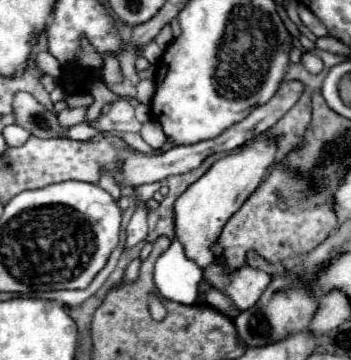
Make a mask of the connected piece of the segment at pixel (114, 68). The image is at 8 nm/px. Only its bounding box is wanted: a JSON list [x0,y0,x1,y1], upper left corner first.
[103,55,121,83]

